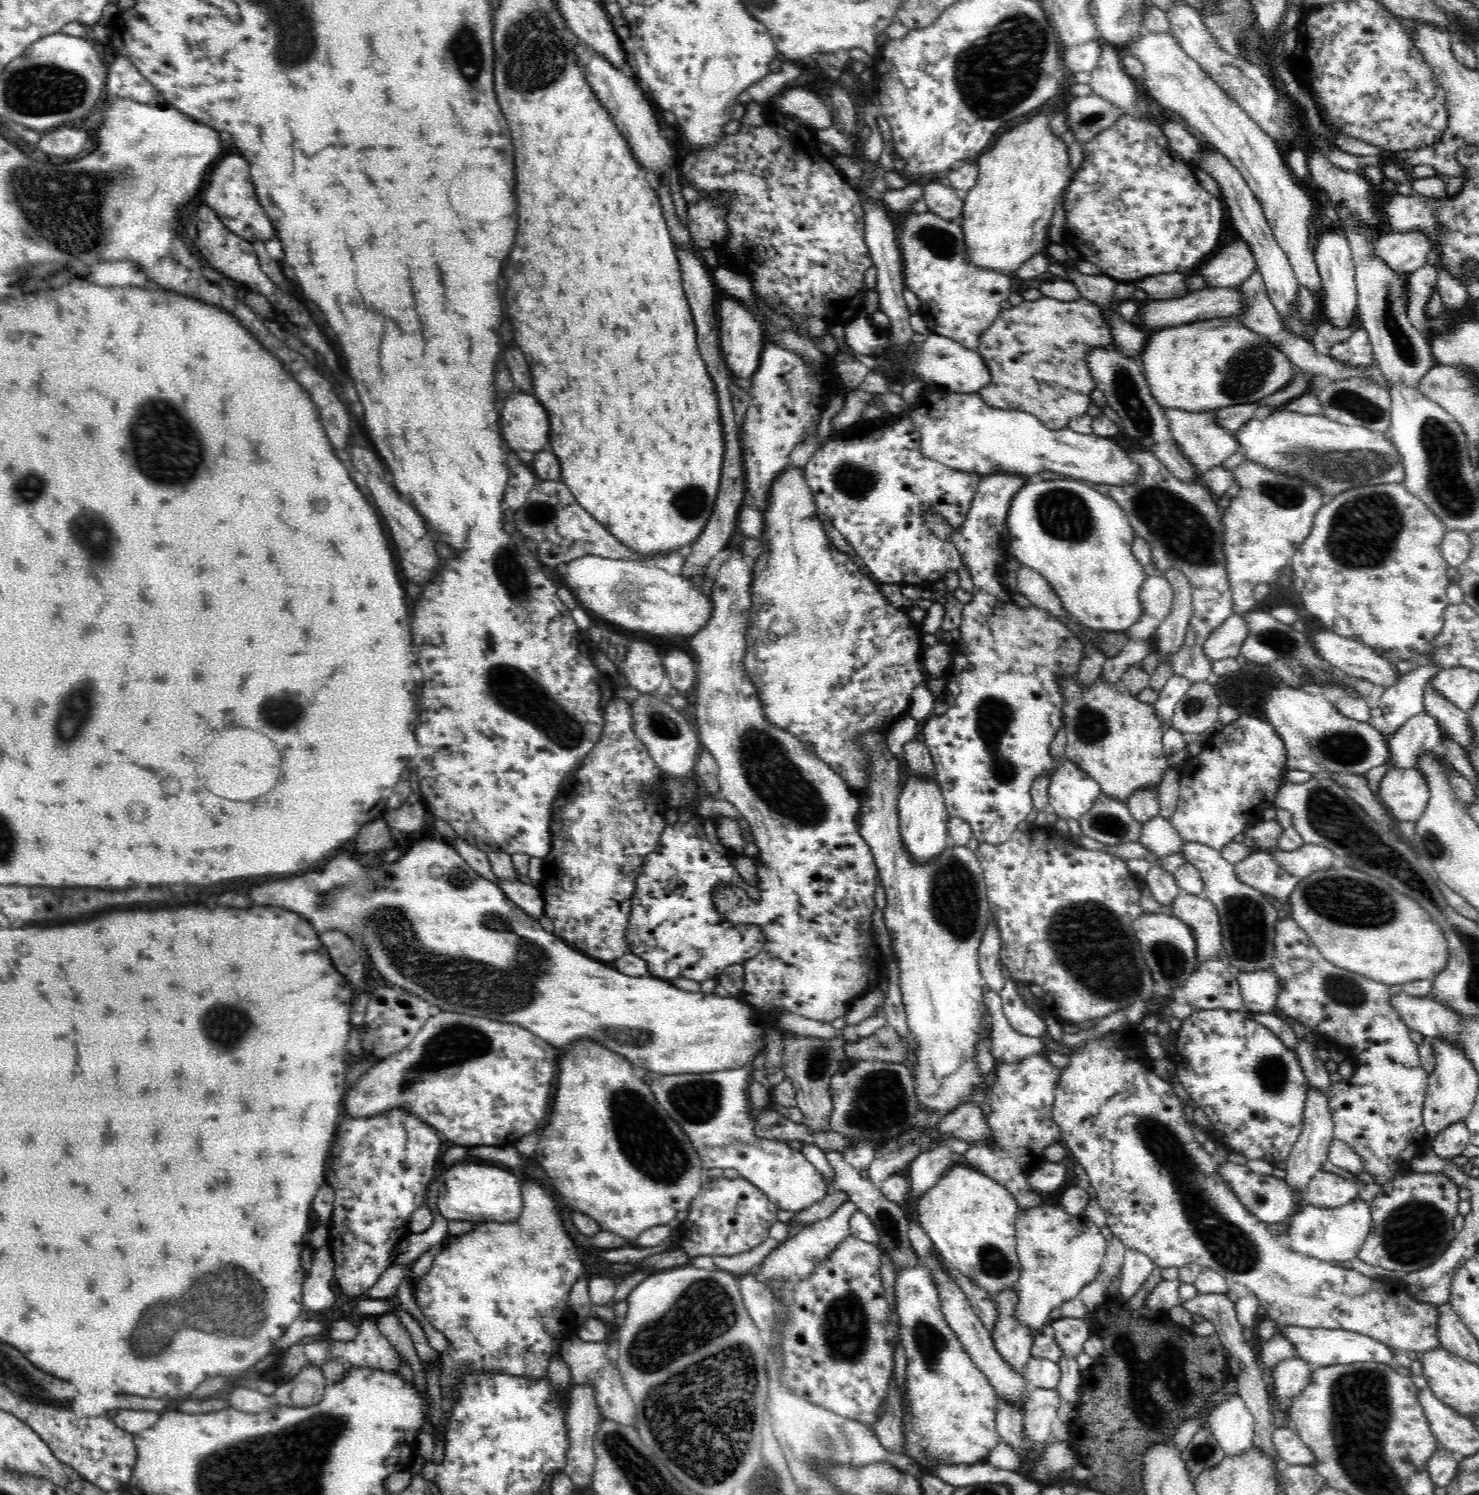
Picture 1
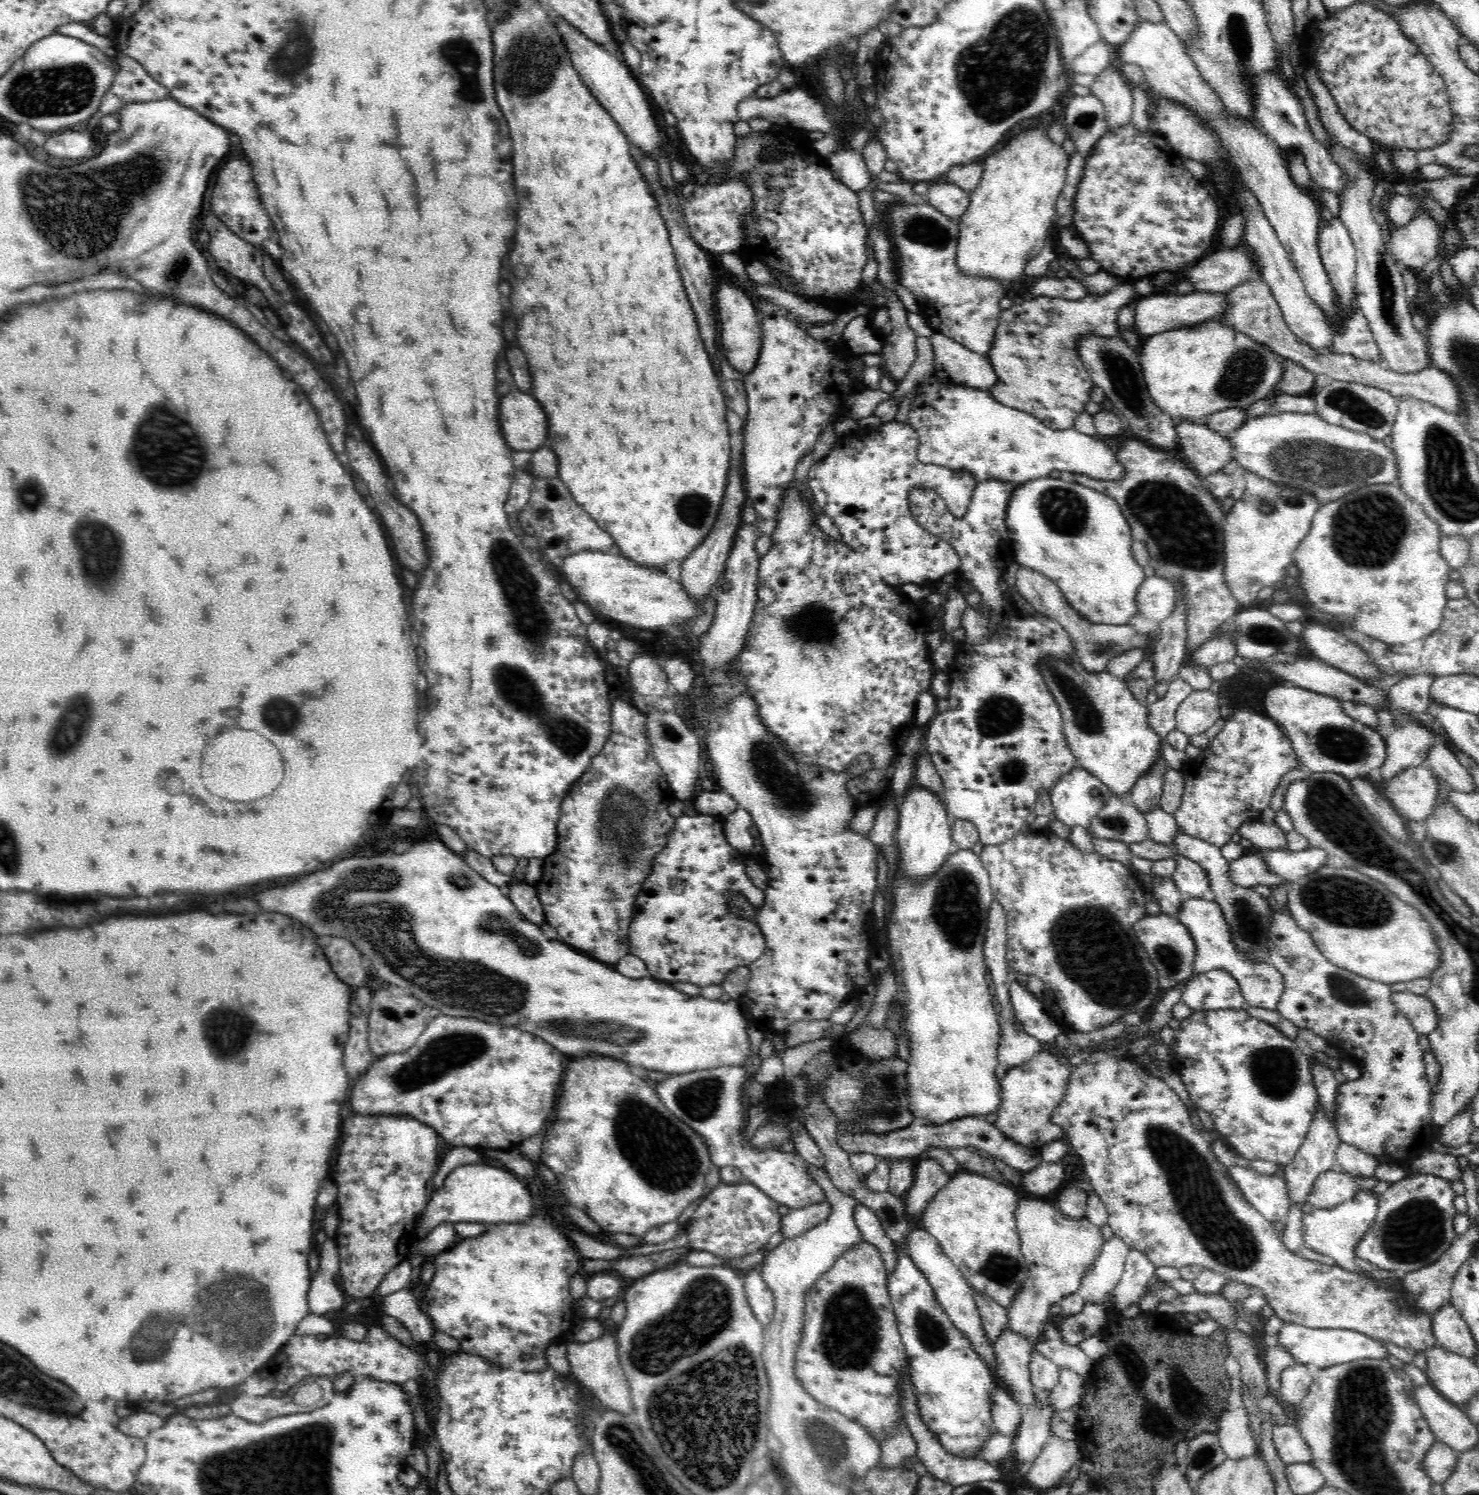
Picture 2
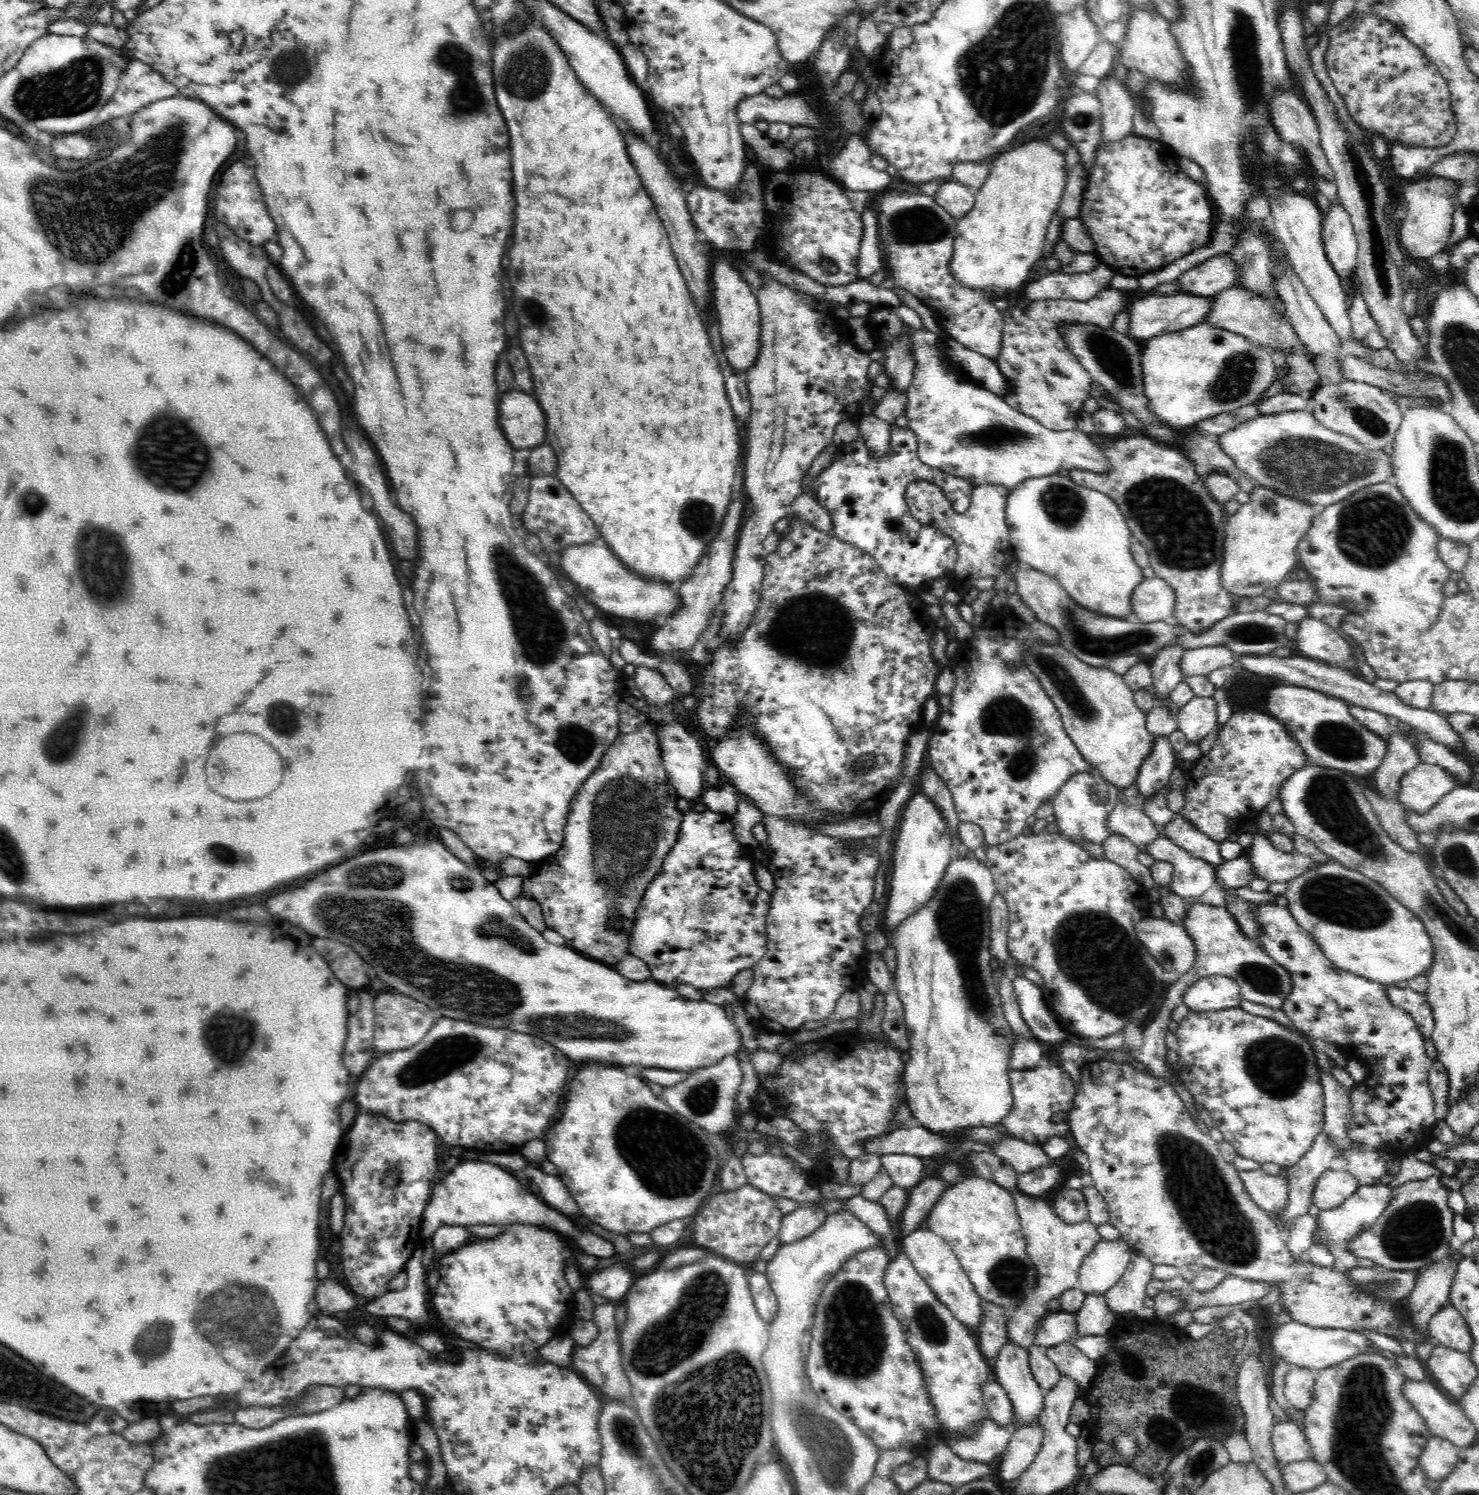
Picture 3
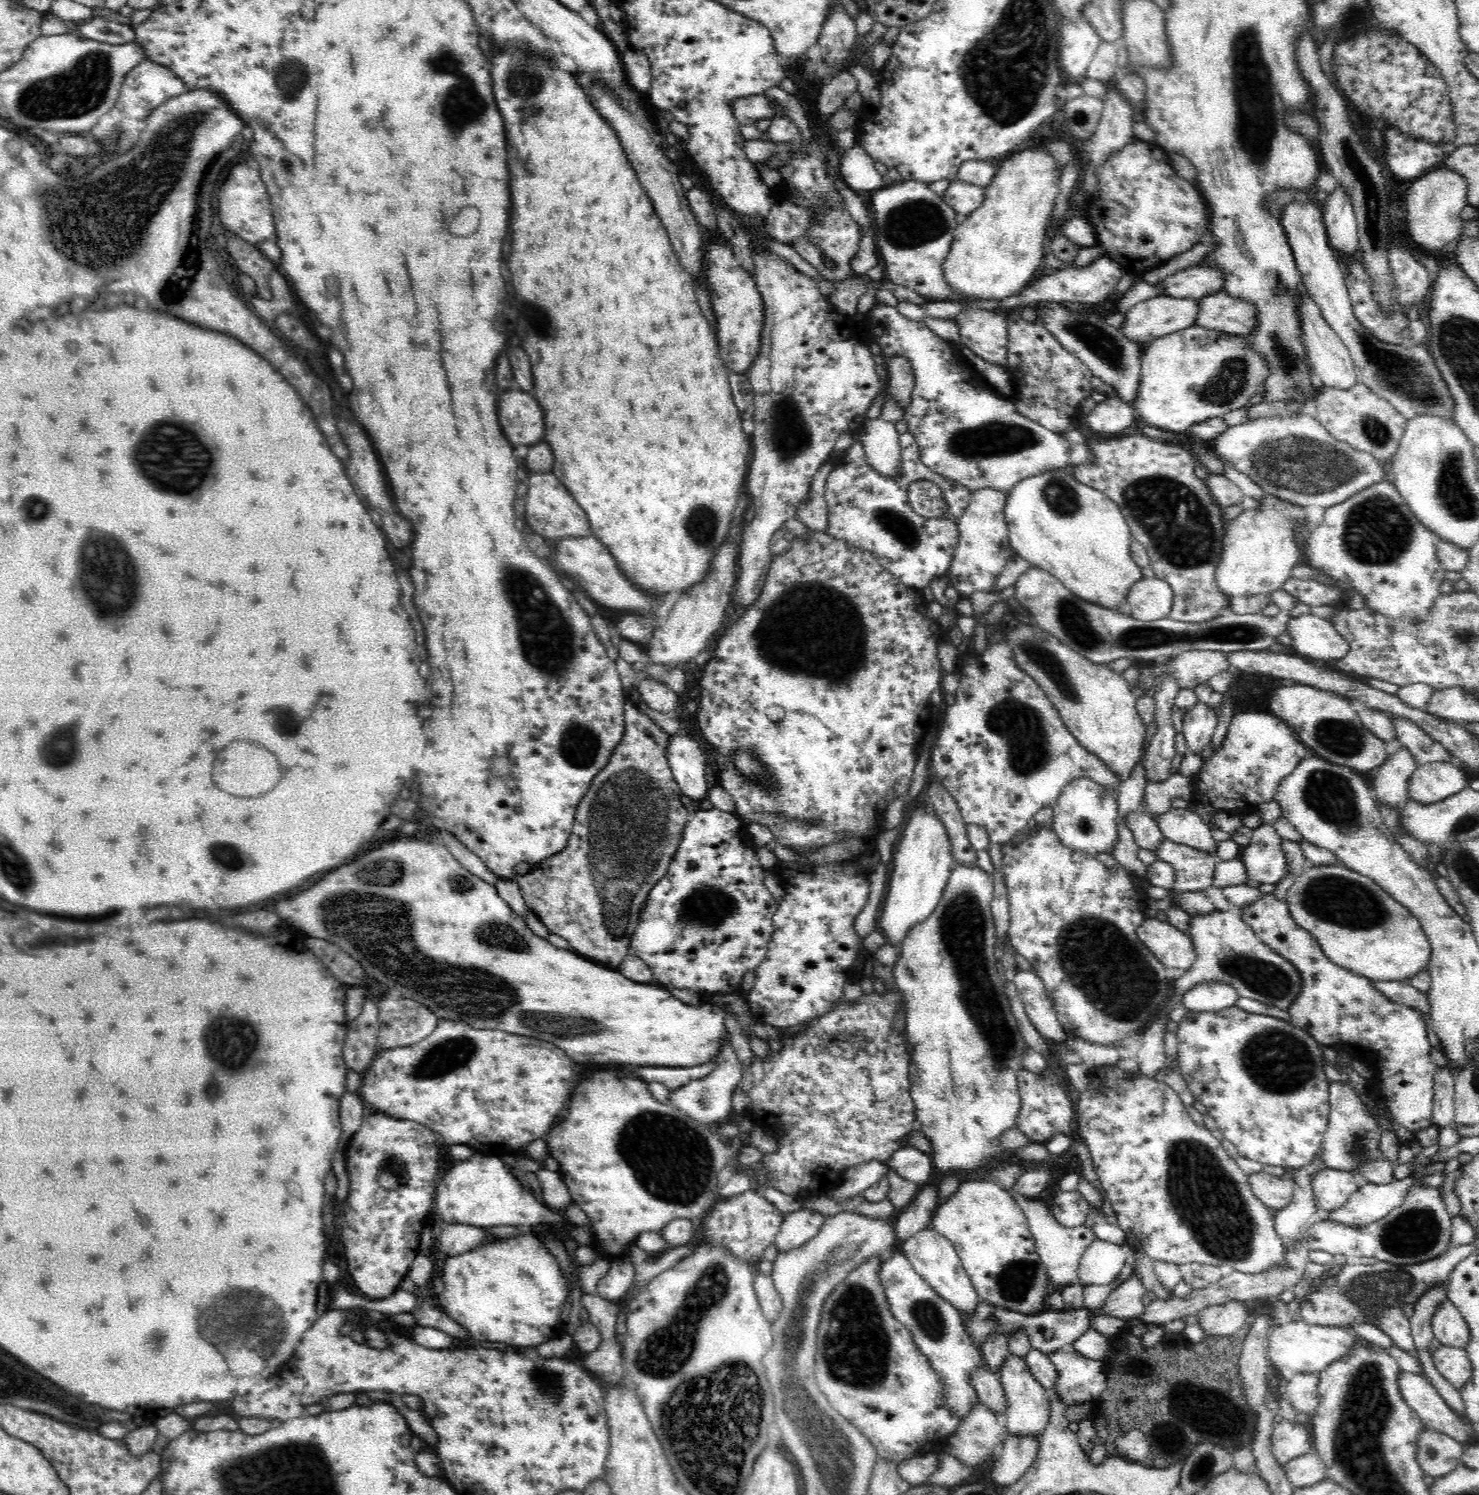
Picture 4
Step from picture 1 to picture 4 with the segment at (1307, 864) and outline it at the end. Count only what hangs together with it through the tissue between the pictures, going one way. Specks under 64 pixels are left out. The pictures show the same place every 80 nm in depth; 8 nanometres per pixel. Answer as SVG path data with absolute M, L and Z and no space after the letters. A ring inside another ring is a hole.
M1268 823L1255 828L1250 841L1242 848L1240 859L1249 878L1261 884L1276 884L1287 875L1287 862L1282 838Z

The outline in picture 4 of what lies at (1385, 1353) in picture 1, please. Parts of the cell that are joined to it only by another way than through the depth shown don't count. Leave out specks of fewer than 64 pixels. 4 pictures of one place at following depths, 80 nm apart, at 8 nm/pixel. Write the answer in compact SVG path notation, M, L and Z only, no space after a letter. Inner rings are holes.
M1291 1320L1284 1325L1276 1324L1270 1332L1268 1358L1274 1370L1290 1370L1294 1374L1299 1372L1322 1372L1335 1360L1351 1351L1353 1344L1360 1337L1352 1335L1350 1330L1342 1327L1320 1326L1308 1324L1304 1320Z

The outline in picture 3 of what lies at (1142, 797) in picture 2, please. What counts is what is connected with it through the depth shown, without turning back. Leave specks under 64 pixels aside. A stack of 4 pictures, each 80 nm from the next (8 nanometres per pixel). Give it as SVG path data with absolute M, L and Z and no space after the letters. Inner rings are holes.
M1157 735L1153 740L1152 752L1140 767L1138 782L1139 800L1142 803L1149 796L1157 793L1160 788L1168 785L1170 774L1175 768L1175 751L1168 735Z

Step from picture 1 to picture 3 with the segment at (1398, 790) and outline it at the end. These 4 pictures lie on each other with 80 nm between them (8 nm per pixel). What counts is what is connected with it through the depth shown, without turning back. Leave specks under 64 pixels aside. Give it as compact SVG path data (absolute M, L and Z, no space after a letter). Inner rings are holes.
M1421 763L1402 778L1397 800L1406 810L1425 813L1458 786L1456 779L1444 768Z

